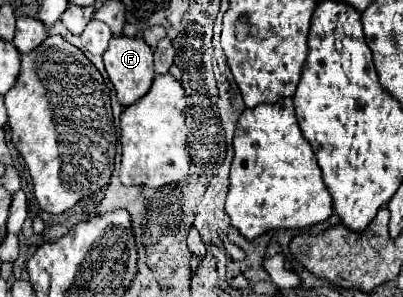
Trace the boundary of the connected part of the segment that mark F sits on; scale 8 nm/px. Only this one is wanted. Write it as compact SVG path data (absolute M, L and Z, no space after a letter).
M125 35L111 37L109 47L103 53L103 61L105 61L107 75L117 91L117 99L121 105L127 107L127 105L135 103L137 99L141 99L149 91L153 77L155 77L155 73L153 73L153 49L141 37L125 37Z

